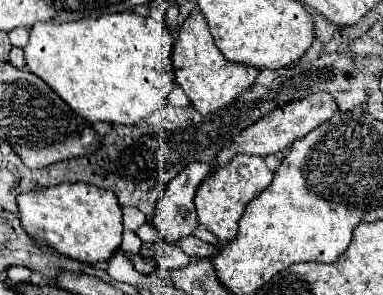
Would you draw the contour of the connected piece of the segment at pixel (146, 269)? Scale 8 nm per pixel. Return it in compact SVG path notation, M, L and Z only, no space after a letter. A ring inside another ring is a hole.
M123 253L131 263L133 263L133 267L137 269L137 271L141 271L141 273L151 273L151 269L155 269L155 261L153 261L153 267L151 267L151 263L141 255L141 253Z

